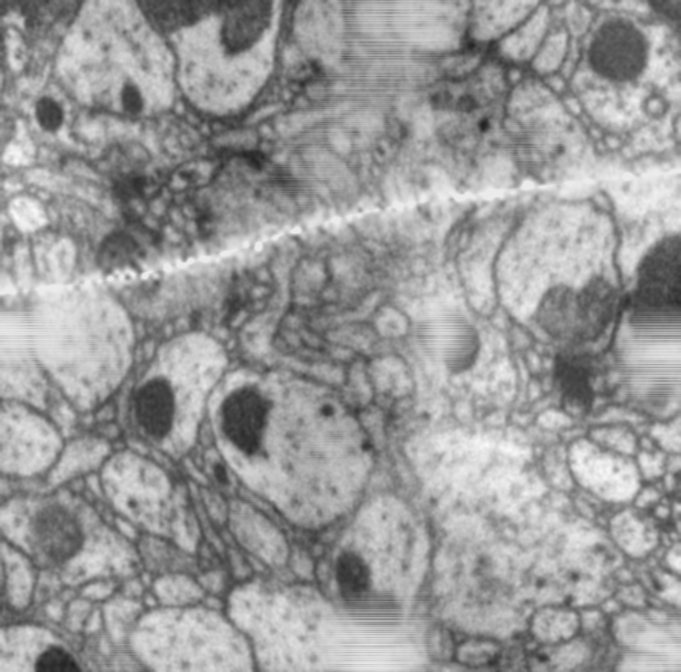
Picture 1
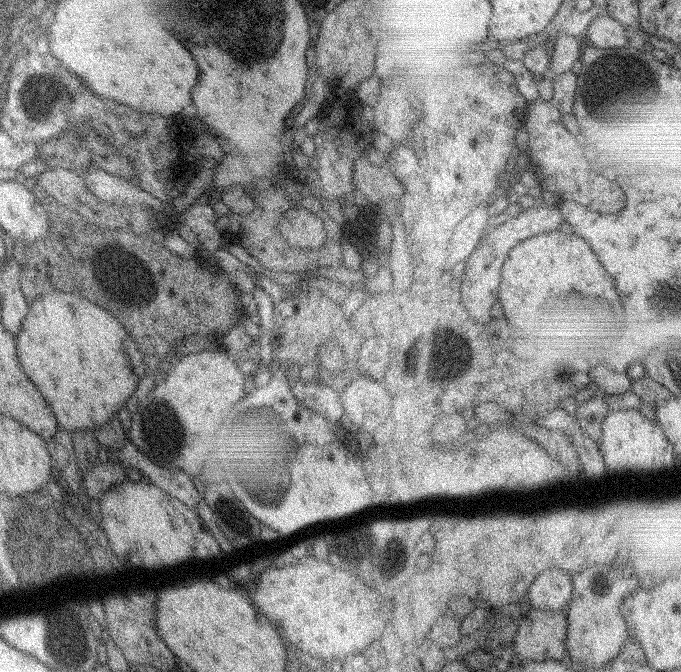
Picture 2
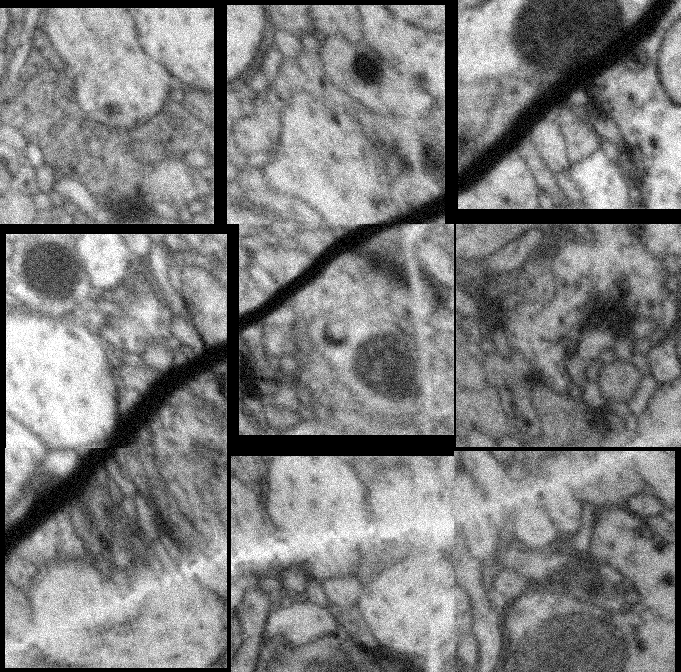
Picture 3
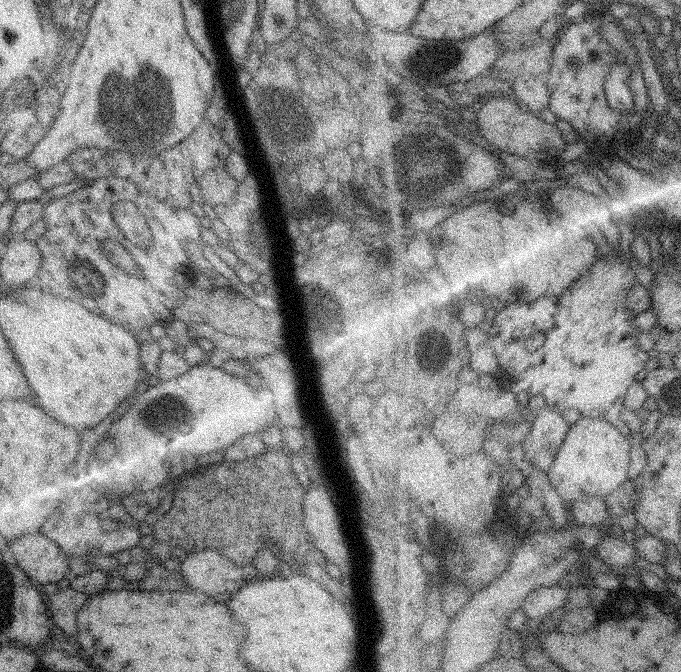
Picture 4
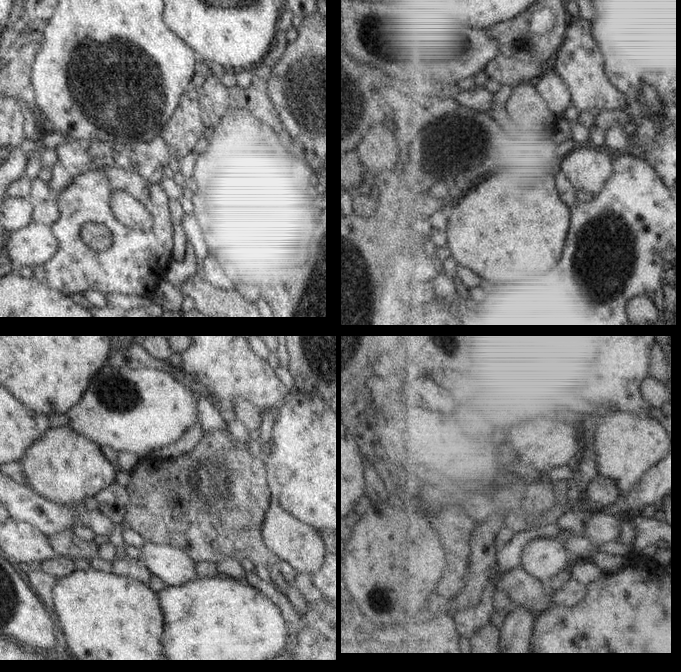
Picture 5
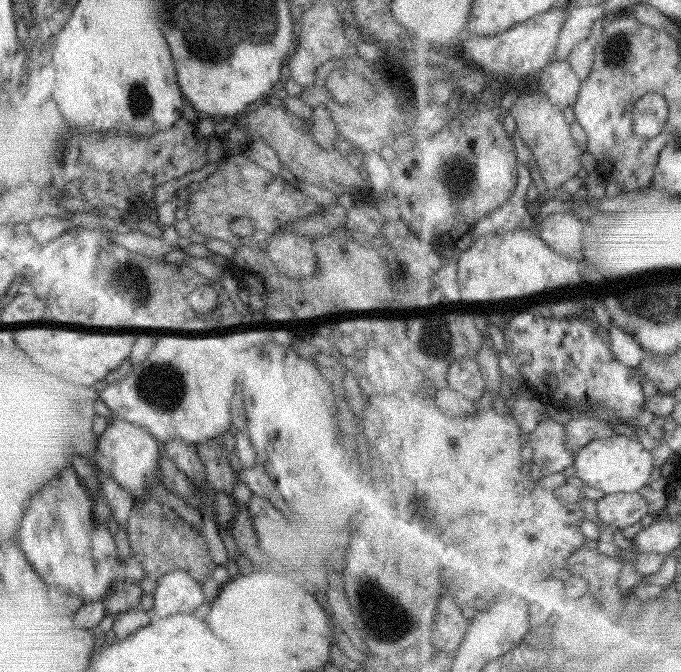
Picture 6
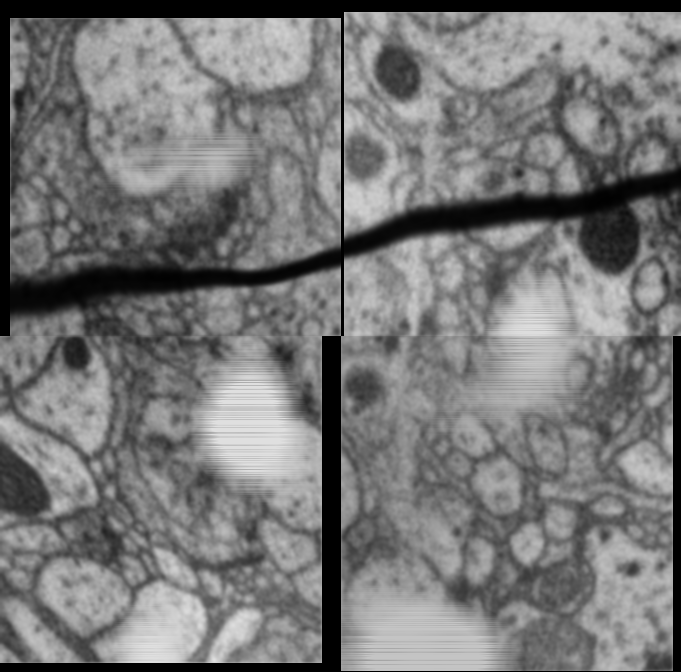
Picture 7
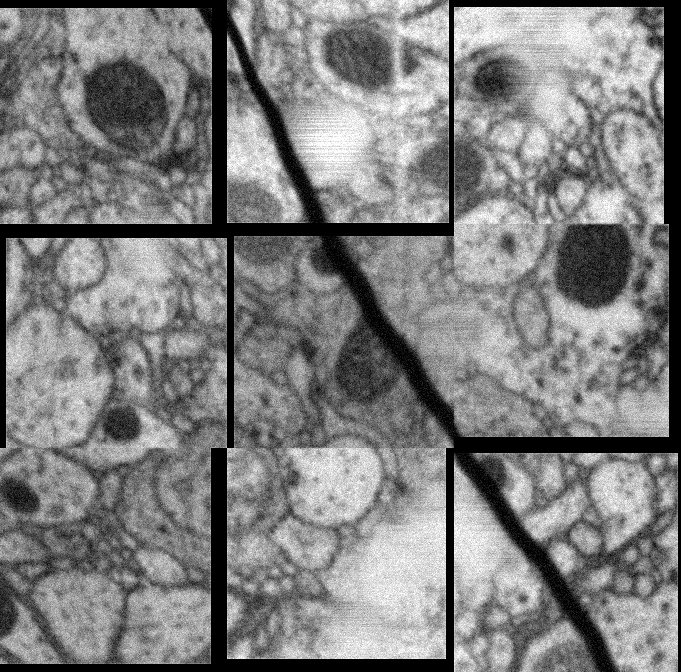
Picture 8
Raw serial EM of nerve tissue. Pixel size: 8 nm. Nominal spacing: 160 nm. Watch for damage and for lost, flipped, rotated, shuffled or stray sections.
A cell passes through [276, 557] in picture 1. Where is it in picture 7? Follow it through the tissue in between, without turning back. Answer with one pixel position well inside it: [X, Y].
[288, 550]

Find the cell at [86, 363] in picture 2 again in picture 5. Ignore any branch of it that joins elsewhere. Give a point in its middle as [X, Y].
[43, 349]

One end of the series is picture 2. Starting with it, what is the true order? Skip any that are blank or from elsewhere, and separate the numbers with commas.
2, 1, 6, 4, 5, 8, 7, 3

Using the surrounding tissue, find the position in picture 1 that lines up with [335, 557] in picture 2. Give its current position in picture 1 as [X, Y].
[327, 582]

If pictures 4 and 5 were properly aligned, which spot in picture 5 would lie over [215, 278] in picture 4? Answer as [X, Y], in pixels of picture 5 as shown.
[178, 241]

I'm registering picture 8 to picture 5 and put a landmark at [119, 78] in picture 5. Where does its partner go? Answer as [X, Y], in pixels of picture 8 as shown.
[123, 100]

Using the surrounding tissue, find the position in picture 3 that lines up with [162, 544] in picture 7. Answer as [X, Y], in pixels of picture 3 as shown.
[174, 555]

